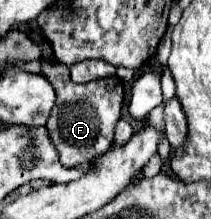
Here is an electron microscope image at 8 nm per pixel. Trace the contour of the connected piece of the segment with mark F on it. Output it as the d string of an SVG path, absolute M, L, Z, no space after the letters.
M43 61L41 73L49 77L49 81L57 91L57 103L47 121L47 129L49 129L49 135L53 137L53 143L59 149L61 163L65 167L87 165L89 161L105 153L109 145L113 145L115 125L121 119L121 109L125 101L123 81L119 77L105 77L99 81L73 83L69 75L69 67L65 67L63 63L51 63L51 61Z

